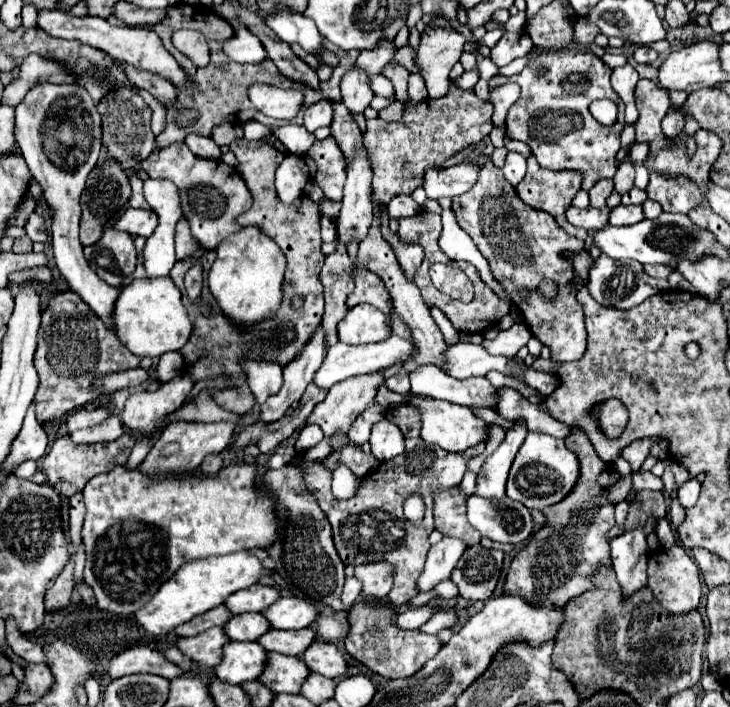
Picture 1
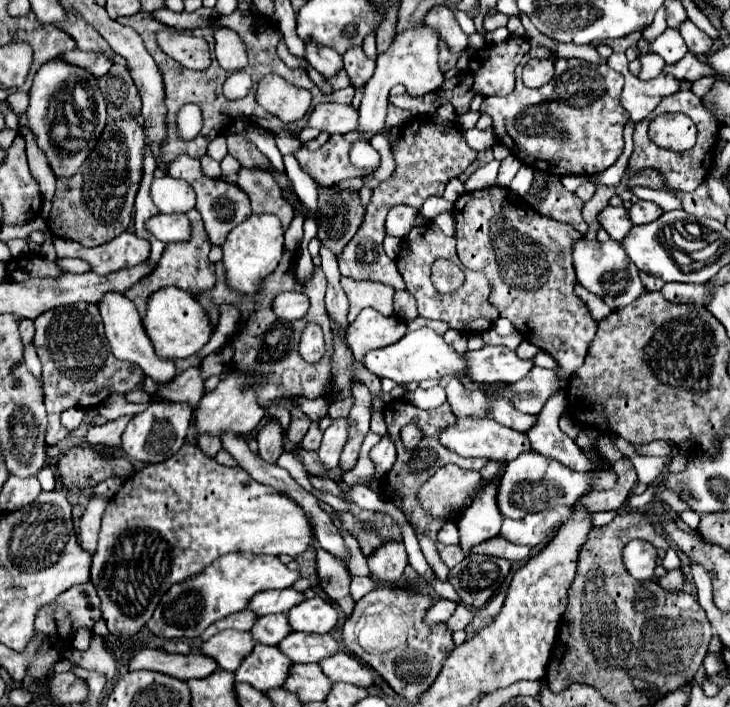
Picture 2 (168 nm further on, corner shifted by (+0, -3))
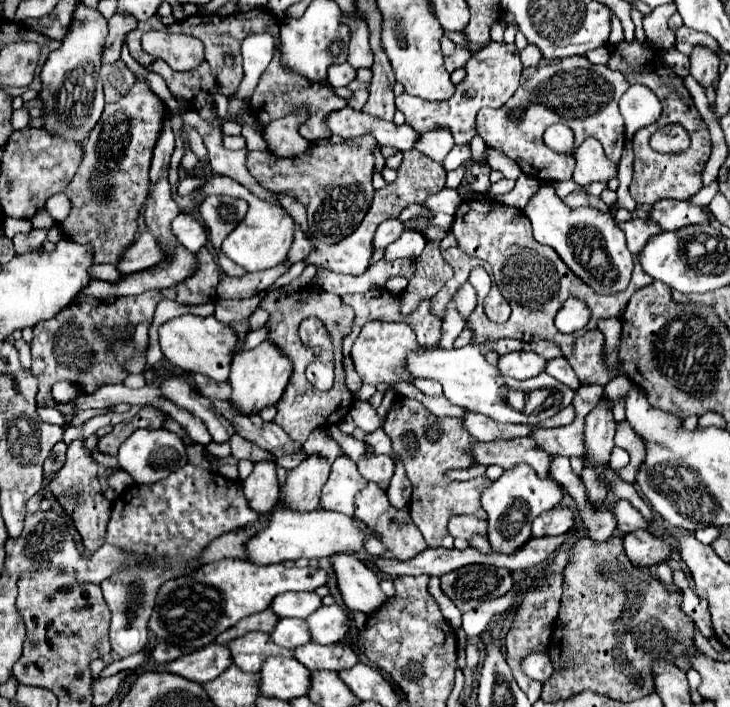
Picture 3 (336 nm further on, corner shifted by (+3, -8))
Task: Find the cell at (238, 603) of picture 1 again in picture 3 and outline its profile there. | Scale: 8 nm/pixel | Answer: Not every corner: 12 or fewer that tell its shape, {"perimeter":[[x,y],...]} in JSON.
{"perimeter":[[289,592],[273,600],[281,618],[307,618],[321,606],[317,592]]}

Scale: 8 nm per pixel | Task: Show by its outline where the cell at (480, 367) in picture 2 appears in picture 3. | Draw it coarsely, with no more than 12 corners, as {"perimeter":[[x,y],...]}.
{"perimeter":[[519,350],[501,356],[501,374],[517,380],[545,372],[547,360]]}

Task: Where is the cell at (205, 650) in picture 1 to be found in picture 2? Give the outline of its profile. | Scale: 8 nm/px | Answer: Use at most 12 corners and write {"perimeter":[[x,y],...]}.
{"perimeter":[[220,631],[200,645],[236,671],[254,645],[248,631]]}

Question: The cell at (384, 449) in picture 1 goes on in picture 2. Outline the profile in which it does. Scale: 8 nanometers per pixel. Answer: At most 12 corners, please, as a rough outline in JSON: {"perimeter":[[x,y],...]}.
{"perimeter":[[390,435],[370,451],[378,479],[392,469],[396,447]]}

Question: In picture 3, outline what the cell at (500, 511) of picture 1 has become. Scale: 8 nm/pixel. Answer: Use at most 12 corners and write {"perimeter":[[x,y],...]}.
{"perimeter":[[557,506],[533,520],[533,538],[573,528],[575,512]]}

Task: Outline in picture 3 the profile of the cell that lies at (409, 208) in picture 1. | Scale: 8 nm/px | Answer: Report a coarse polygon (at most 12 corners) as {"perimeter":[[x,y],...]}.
{"perimeter":[[385,220],[373,238],[375,248],[387,248],[403,232],[403,222]]}

